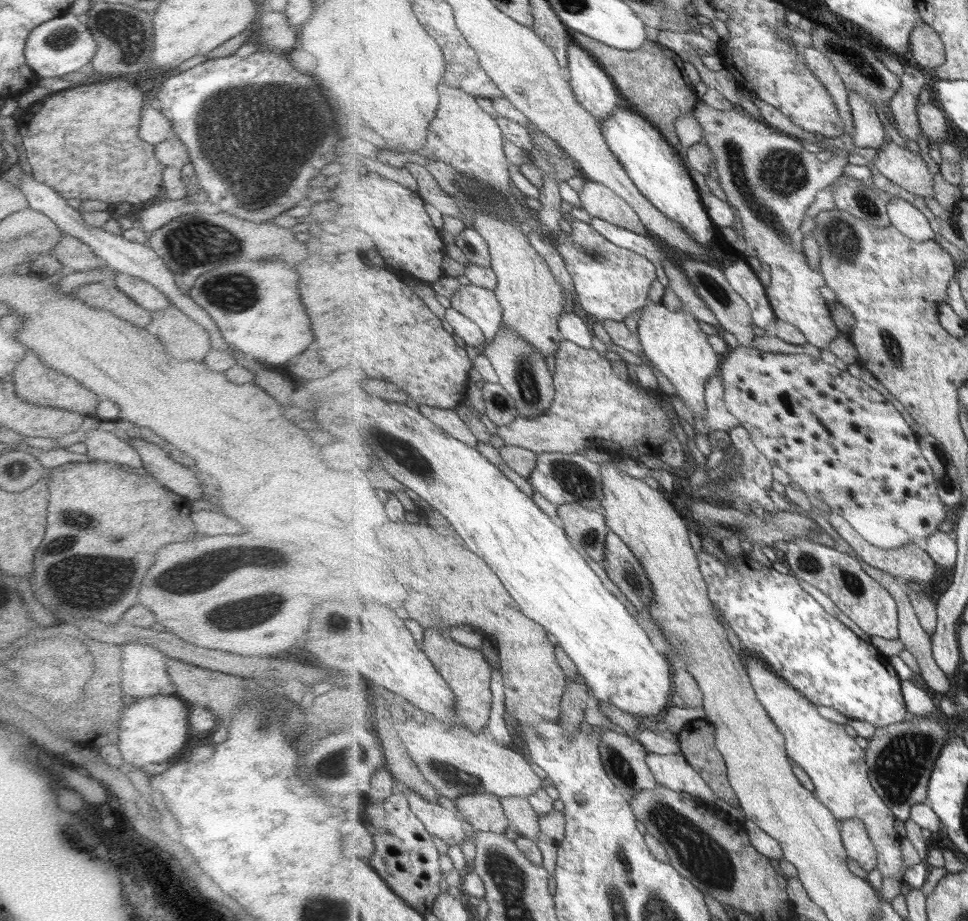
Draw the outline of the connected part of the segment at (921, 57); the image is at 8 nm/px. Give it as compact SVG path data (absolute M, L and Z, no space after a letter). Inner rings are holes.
M920 20L911 34L912 62L933 72L946 61L946 48L940 34Z

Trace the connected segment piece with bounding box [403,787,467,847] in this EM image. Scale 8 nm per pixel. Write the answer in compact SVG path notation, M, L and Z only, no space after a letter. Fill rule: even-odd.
M403 787L403 792L408 797L413 812L420 817L433 836L440 838L448 846L463 846L467 834L463 828L461 815L453 814L451 810L428 801L422 794L409 787Z

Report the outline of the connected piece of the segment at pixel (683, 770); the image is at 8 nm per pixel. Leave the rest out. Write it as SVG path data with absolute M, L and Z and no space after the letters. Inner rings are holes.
M648 753L648 765L656 776L657 784L701 797L708 803L719 803L718 796L711 790L706 780L689 764L682 754L667 756Z

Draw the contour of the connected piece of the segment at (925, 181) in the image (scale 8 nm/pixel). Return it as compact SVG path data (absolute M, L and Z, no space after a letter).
M889 142L883 150L877 149L872 164L889 181L912 194L934 197L936 193L934 176L927 162L899 144Z

